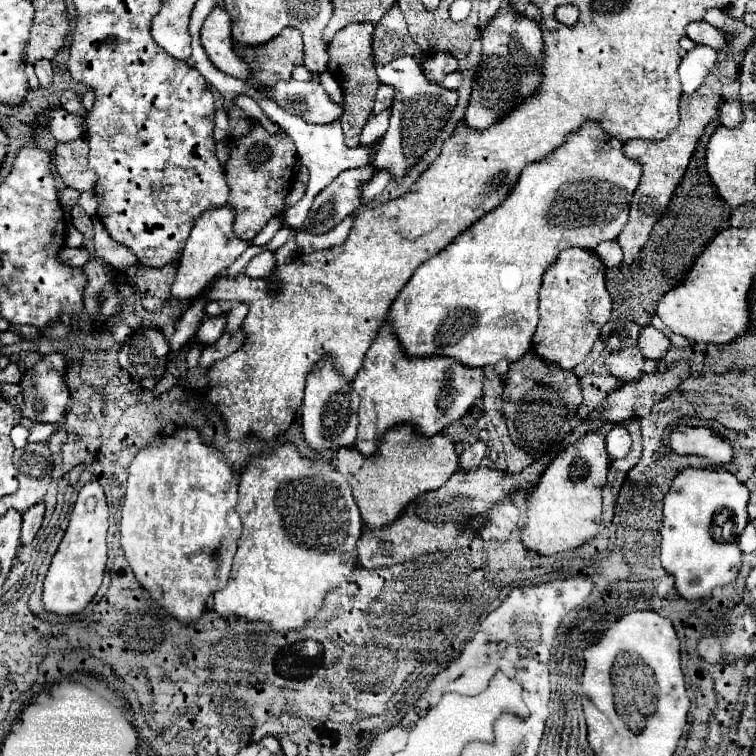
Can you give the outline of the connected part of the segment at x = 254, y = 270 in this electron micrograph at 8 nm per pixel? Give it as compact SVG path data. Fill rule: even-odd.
M262 250L258 256L254 256L246 266L246 276L250 278L266 278L276 268L276 258L272 250Z

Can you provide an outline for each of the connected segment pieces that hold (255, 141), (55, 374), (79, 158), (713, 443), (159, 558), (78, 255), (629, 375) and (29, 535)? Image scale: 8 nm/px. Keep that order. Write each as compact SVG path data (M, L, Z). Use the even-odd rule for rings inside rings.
M254 122L250 132L240 138L230 138L230 158L226 160L226 180L230 186L228 204L234 210L234 234L240 240L252 240L266 222L282 210L284 198L294 184L296 146L288 134L270 134L260 122Z
M54 352L44 356L30 370L30 384L22 388L22 416L34 422L56 424L64 418L70 402L70 390L64 382L64 358Z
M77 138L54 148L54 168L72 190L86 192L96 186L96 174L88 168L88 140Z
M682 428L670 434L670 446L676 454L696 454L710 460L712 466L728 466L734 460L734 448L728 438L710 428Z
M176 430L142 448L130 464L128 490L122 506L120 546L136 580L182 626L192 626L204 614L208 598L230 578L232 558L238 548L242 522L236 512L238 478L224 456L206 444L196 430Z
M64 248L60 252L60 260L70 266L84 266L90 260L90 252L86 248Z
M624 348L620 352L612 352L606 358L606 368L612 376L616 376L620 382L636 382L644 374L644 356L638 348Z
M42 502L28 508L28 512L22 514L22 536L20 536L22 544L30 544L34 540L36 532L40 530L42 518L44 518L44 504Z

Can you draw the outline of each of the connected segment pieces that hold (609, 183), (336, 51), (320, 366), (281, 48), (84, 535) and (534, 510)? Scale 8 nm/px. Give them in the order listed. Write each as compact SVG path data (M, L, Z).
M588 122L584 124L576 134L568 136L564 146L560 146L556 152L552 152L550 158L542 160L540 164L530 164L528 168L522 170L522 176L518 178L512 194L506 198L506 202L502 202L496 210L492 210L490 214L486 214L484 218L480 218L476 224L470 226L470 230L466 234L460 234L456 238L456 242L448 244L442 252L438 252L436 256L432 256L430 260L426 260L414 274L412 274L412 280L408 280L408 284L404 286L404 290L398 294L396 302L390 306L388 310L388 318L382 322L384 326L388 324L394 332L394 336L398 338L402 350L408 354L408 356L452 356L456 358L458 362L462 362L464 366L472 366L472 368L484 368L484 366L494 366L496 362L500 360L508 360L508 362L516 362L520 360L528 350L530 350L530 344L532 344L532 336L534 336L534 330L538 326L538 288L542 284L542 276L544 272L548 270L548 266L552 262L556 262L558 254L566 248L584 248L584 250L594 250L600 242L604 240L614 240L626 220L628 220L628 210L630 210L630 202L632 202L632 194L640 182L640 164L636 160L630 160L624 156L622 152L622 144L620 140L608 136L600 126Z
M372 22L348 24L328 44L328 54L330 54L328 72L334 76L334 80L340 84L340 88L344 92L346 106L344 106L344 114L342 114L342 128L344 128L344 142L348 146L360 144L362 128L372 114L374 94L380 86L380 80L376 78L376 64L374 64L374 54L372 54L372 34L374 34Z
M330 358L320 360L316 364L316 368L308 374L306 390L304 390L304 400L302 400L300 422L302 422L302 436L304 436L306 444L318 456L330 454L328 448L354 446L356 428L358 428L356 412L358 412L358 396L356 396L356 392L336 372L336 368L334 368Z
M284 28L282 34L264 46L234 46L236 52L248 60L256 84L270 86L278 80L290 80L296 66L302 64L304 42L296 28Z
M88 482L74 504L66 534L46 572L42 604L46 612L58 616L72 616L82 612L98 592L106 568L106 532L108 532L108 504L100 484Z
M600 432L586 434L576 444L558 452L530 494L528 524L522 528L524 546L540 556L552 556L592 542L600 530L602 488L606 484L608 466L610 456Z

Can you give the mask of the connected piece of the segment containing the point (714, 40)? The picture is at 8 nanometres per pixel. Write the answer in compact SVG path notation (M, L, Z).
M692 22L686 28L688 38L692 38L696 44L706 44L712 46L716 52L720 52L722 56L730 56L736 58L736 54L730 50L730 42L724 38L724 34L720 30L716 30L714 26L710 26L708 22Z

